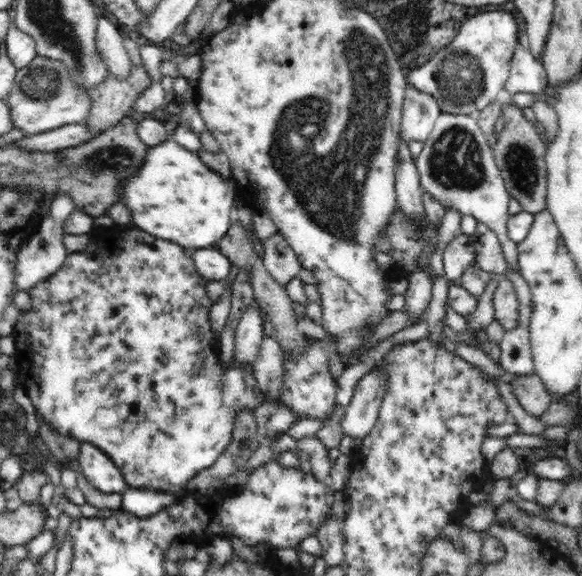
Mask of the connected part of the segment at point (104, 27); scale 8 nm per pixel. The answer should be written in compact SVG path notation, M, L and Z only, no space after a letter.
M103 17L98 19L96 28L95 44L110 73L117 79L129 77L132 62L121 37L122 27Z

